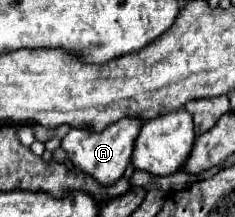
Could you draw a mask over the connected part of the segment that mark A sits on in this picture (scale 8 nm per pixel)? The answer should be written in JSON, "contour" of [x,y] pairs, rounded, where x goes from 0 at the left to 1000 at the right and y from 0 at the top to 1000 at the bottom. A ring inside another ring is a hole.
{"contour":[[[536,539],[460,576],[434,613],[383,613],[366,594],[298,594],[298,613],[264,641],[264,687],[289,705],[315,770],[366,788],[374,806],[391,806],[409,834],[443,853],[477,853],[528,806],[536,770],[553,760],[553,714],[562,714],[596,576],[604,576],[596,548]]]}

